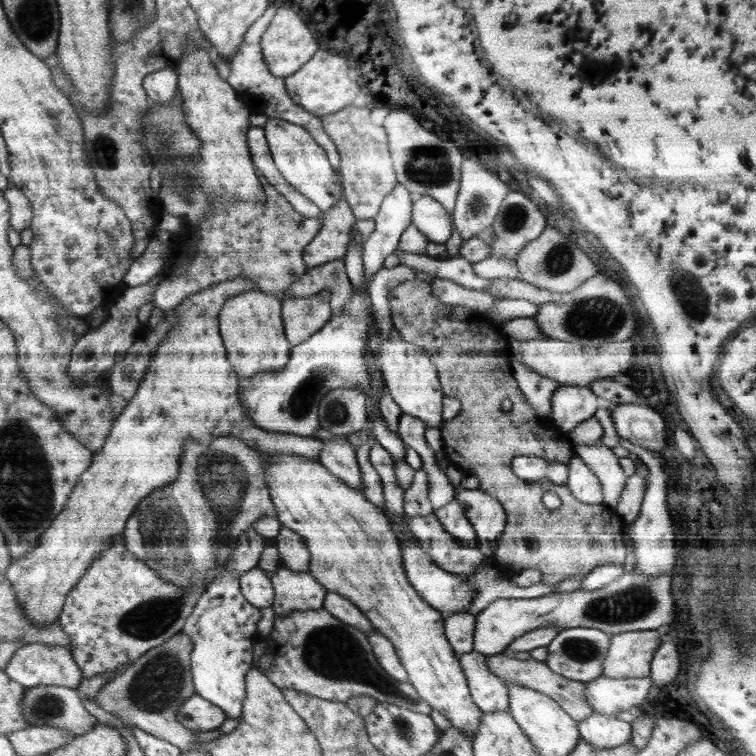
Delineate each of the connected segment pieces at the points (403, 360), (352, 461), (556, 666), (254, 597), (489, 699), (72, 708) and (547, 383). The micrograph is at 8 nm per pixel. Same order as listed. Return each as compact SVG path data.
M397 333L392 334L388 339L382 339L377 352L380 355L380 371L383 382L402 412L420 418L427 426L440 429L442 422L445 422L442 418L445 395L441 390L438 372L430 357L415 345L408 347Z
M324 441L320 452L320 462L330 474L337 476L344 484L358 491L362 490L362 471L356 461L355 449L348 442Z
M574 627L561 630L558 636L546 646L548 651L546 666L552 672L569 680L576 680L584 684L595 680L602 676L602 663L606 659L610 637L611 635L607 632L602 632L597 628Z
M258 567L241 575L241 593L244 599L258 609L272 607L274 589L271 578Z
M472 651L459 656L474 704L483 712L509 712L508 687L488 671L486 655Z
M51 685L28 687L26 688L25 698L20 700L20 711L22 711L24 719L30 723L30 726L68 729L68 731L76 733L76 736L86 734L99 722L94 715L86 711L86 707L82 705L76 688L72 689Z
M511 360L510 370L518 388L526 395L528 403L536 409L538 418L552 421L552 395L560 386L559 382L546 378L515 360Z

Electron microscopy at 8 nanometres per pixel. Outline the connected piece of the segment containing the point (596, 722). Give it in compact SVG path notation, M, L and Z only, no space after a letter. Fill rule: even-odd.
M593 711L587 719L577 724L581 740L597 749L616 748L631 742L631 723L615 715Z

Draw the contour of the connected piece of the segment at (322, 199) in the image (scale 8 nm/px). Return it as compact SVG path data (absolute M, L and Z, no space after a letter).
M281 118L268 119L263 128L272 160L280 174L316 204L323 214L338 205L343 198L341 176L328 160L324 148L318 145L302 126Z

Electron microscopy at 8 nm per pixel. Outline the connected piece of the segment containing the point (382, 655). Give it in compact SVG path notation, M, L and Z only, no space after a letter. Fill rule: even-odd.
M366 632L368 643L372 647L372 652L376 655L376 660L381 668L392 678L399 682L407 682L407 673L400 663L394 645L383 634Z

